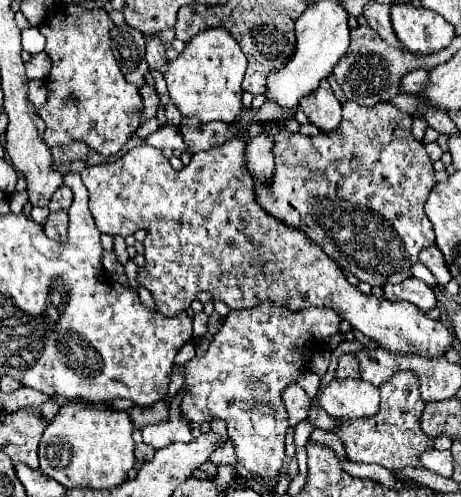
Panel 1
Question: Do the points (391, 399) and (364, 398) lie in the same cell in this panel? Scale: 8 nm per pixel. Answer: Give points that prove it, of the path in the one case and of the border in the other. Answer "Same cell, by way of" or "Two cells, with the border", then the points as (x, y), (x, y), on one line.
Two cells, with the border (339, 420), (349, 421), (352, 419), (359, 419), (362, 417), (373, 417), (375, 414), (378, 414), (378, 411), (380, 410), (381, 401), (380, 388)

